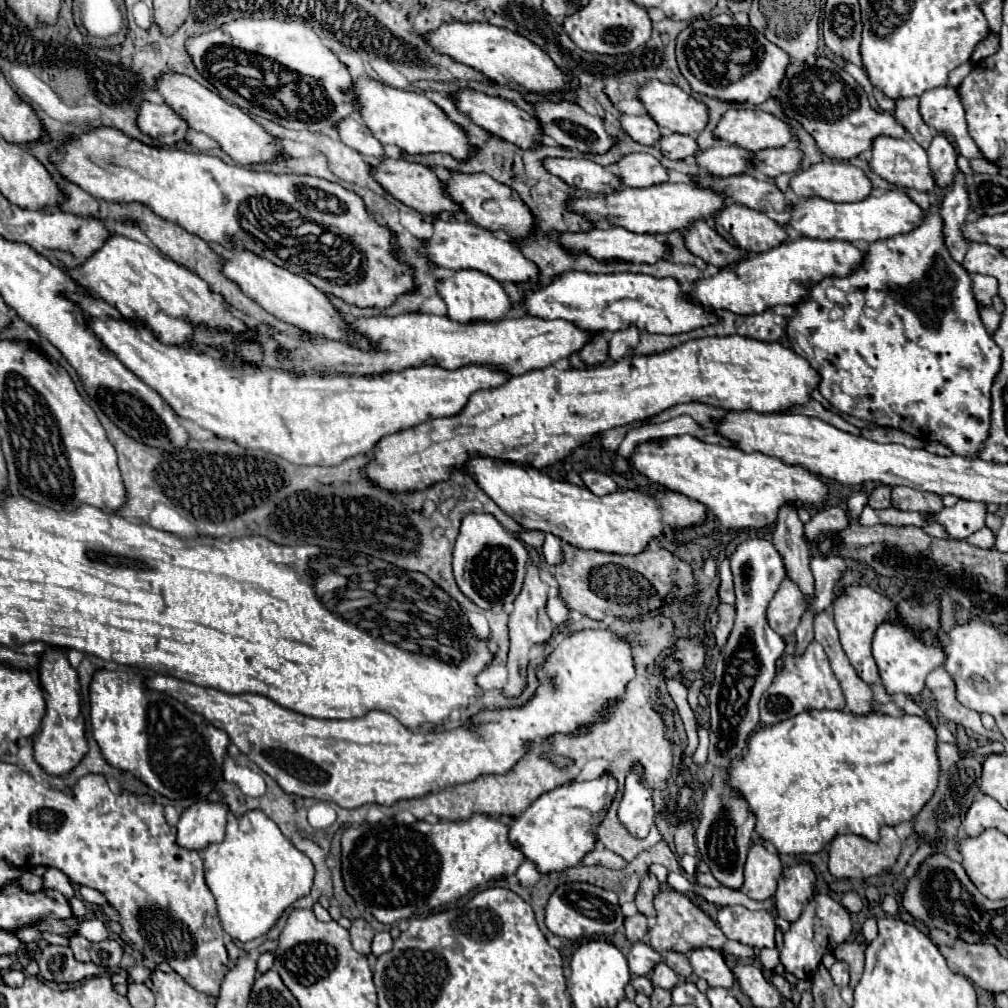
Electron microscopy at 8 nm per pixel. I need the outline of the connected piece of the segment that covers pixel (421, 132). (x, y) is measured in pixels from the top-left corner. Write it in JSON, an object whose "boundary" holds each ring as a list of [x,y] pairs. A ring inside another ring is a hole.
{"boundary":[[[366,78],[356,80],[356,92],[360,116],[382,144],[396,144],[406,154],[452,154],[456,160],[464,160],[468,154],[472,154],[472,144],[466,130],[452,122],[444,110],[424,94],[396,90],[378,80]]]}

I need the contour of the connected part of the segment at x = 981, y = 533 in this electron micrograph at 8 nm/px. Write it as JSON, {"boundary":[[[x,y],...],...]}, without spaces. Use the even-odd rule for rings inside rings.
{"boundary":[[[982,526],[976,534],[970,534],[970,536],[964,538],[964,540],[966,540],[968,544],[972,544],[972,546],[978,546],[978,548],[992,548],[996,536],[994,536],[994,532],[992,532],[988,526]]]}

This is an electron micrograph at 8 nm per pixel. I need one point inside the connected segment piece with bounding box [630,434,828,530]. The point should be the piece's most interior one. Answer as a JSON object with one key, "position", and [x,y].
{"position":[744,490]}

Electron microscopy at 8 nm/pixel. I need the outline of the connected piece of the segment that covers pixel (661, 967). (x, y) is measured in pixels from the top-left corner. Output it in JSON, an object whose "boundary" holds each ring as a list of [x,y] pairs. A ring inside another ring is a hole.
{"boundary":[[[660,962],[660,964],[654,968],[650,980],[652,980],[656,986],[660,986],[660,988],[672,990],[672,988],[678,984],[678,974],[676,974],[670,966],[666,966],[664,962]]]}

